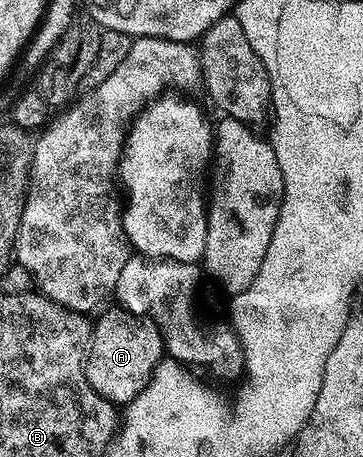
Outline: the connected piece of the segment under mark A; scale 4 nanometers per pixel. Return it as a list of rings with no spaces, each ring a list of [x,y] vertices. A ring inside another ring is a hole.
[[[122,306],[114,307],[99,321],[96,319],[91,329],[91,348],[87,352],[87,381],[89,386],[93,386],[93,390],[97,390],[97,394],[110,400],[112,404],[126,406],[151,381],[155,367],[164,359],[165,349],[163,336],[152,320],[148,320],[146,316],[134,316]]]

